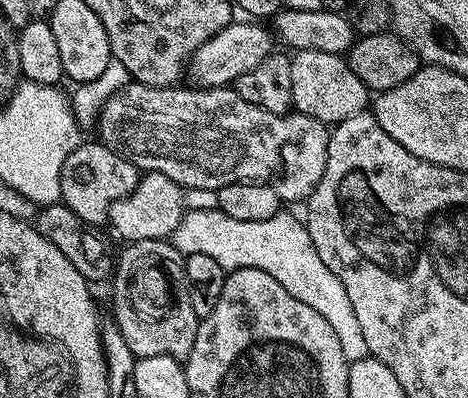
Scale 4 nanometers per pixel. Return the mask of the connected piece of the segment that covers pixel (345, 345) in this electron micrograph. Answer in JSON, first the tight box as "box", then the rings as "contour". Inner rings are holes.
{"box":[172,209,368,362],"contour":[[[218,209],[186,211],[176,227],[172,244],[174,250],[183,255],[208,255],[227,271],[248,267],[268,271],[268,275],[272,275],[288,295],[306,301],[312,311],[317,311],[332,326],[347,362],[364,359],[368,356],[362,349],[364,335],[360,332],[356,311],[352,311],[348,291],[344,291],[344,283],[340,283],[340,279],[324,267],[320,255],[316,255],[316,247],[312,247],[305,224],[286,212],[280,211],[272,215],[272,219],[260,219],[260,223],[244,223],[244,219],[228,219],[228,215]]]}

